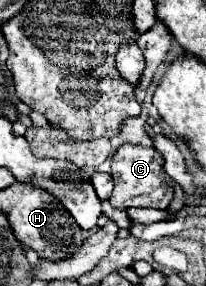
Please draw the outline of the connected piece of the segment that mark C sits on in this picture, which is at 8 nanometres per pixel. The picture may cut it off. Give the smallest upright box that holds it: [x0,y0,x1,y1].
[110,143,174,209]

